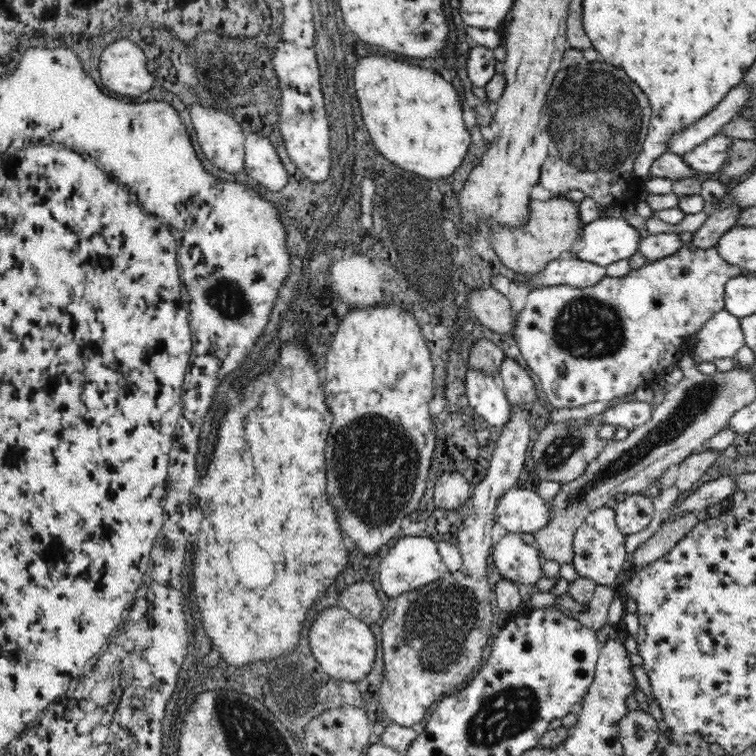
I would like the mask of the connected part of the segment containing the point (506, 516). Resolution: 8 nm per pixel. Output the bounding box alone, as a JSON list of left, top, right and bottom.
[494,488,552,534]

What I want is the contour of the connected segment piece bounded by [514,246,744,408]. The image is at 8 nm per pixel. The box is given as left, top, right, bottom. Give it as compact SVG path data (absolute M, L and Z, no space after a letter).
M682 246L676 254L672 256L666 256L666 258L660 258L660 260L654 260L654 262L648 262L644 264L642 268L638 270L632 270L630 274L622 276L622 278L602 278L596 286L590 286L590 288L572 288L568 284L558 284L558 286L544 286L544 288L536 288L532 290L526 298L526 306L524 310L518 314L518 324L514 328L514 340L518 342L520 346L520 352L528 364L528 368L532 370L532 374L538 376L538 380L542 382L542 390L544 394L548 396L550 404L554 408L578 408L578 406L584 406L584 404L590 404L590 402L614 402L618 398L624 398L628 394L634 394L638 388L650 388L650 386L656 386L660 380L666 378L668 370L672 368L680 368L678 362L682 360L682 356L688 354L688 350L692 348L690 342L696 338L696 334L702 330L702 326L718 312L726 310L726 284L732 280L732 278L738 278L742 276L742 268L740 266L734 266L730 262L726 262L720 252L716 250L716 246L712 248L696 248L696 246Z

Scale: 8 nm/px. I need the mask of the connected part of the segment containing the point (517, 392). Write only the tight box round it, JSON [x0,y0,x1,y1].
[500,358,536,412]

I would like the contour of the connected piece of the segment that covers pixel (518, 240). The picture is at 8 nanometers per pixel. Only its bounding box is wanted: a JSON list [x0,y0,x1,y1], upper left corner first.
[492,196,580,274]

